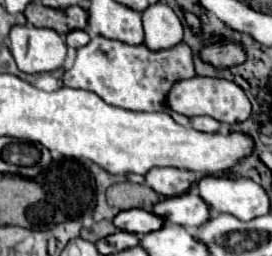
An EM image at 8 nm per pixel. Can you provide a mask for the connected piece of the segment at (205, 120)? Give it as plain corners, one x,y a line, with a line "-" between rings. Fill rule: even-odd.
191,117
191,127
201,133
219,133
221,131
221,123
215,121
213,117

